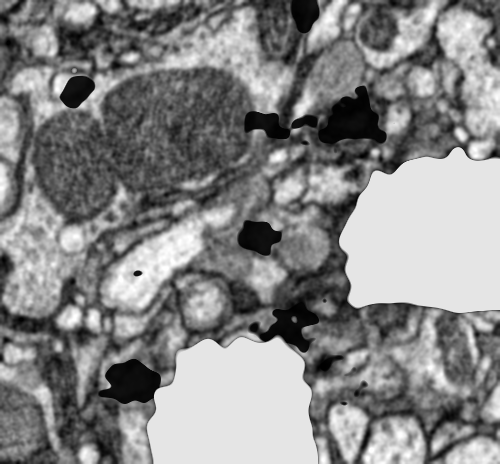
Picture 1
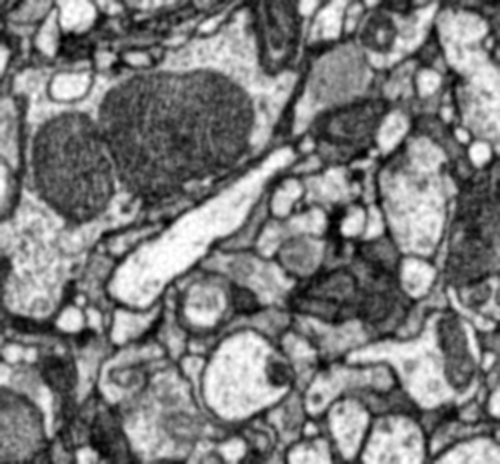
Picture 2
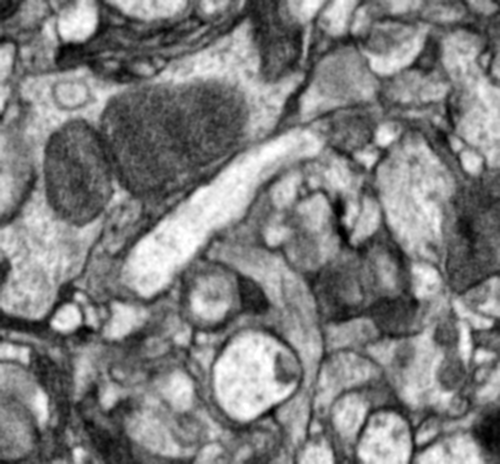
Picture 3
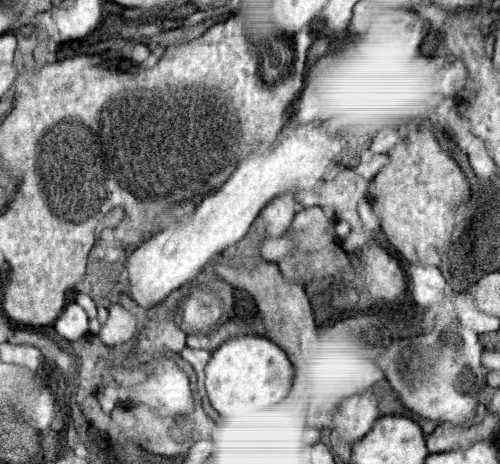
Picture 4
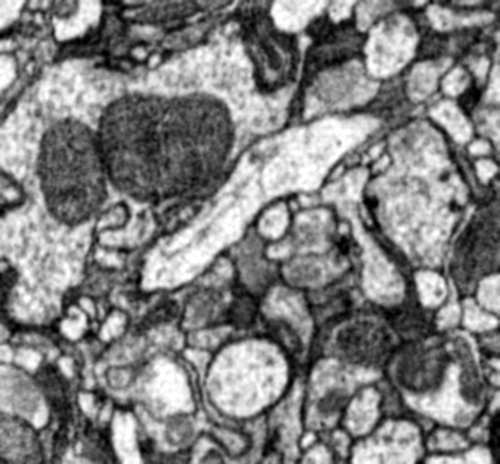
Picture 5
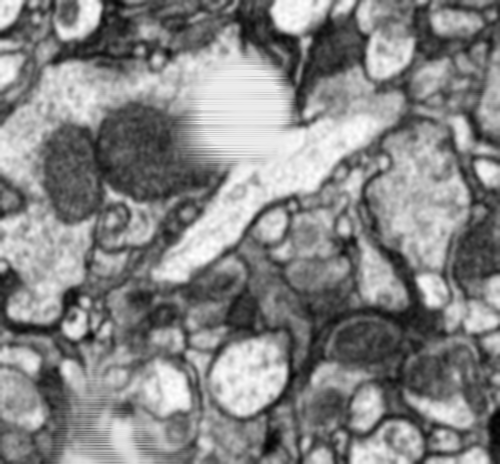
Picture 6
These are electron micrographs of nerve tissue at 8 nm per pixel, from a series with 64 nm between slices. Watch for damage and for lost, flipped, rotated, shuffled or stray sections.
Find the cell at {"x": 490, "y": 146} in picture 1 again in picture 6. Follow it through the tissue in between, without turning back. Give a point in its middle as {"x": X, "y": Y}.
{"x": 490, "y": 173}

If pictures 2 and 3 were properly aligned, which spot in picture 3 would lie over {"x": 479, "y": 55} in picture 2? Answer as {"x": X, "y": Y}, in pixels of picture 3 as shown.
{"x": 475, "y": 70}

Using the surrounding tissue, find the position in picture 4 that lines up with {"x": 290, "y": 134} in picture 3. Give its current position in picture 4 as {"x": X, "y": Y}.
{"x": 287, "y": 147}

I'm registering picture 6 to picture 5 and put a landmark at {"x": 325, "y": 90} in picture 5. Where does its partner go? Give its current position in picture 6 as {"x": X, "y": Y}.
{"x": 325, "y": 90}

